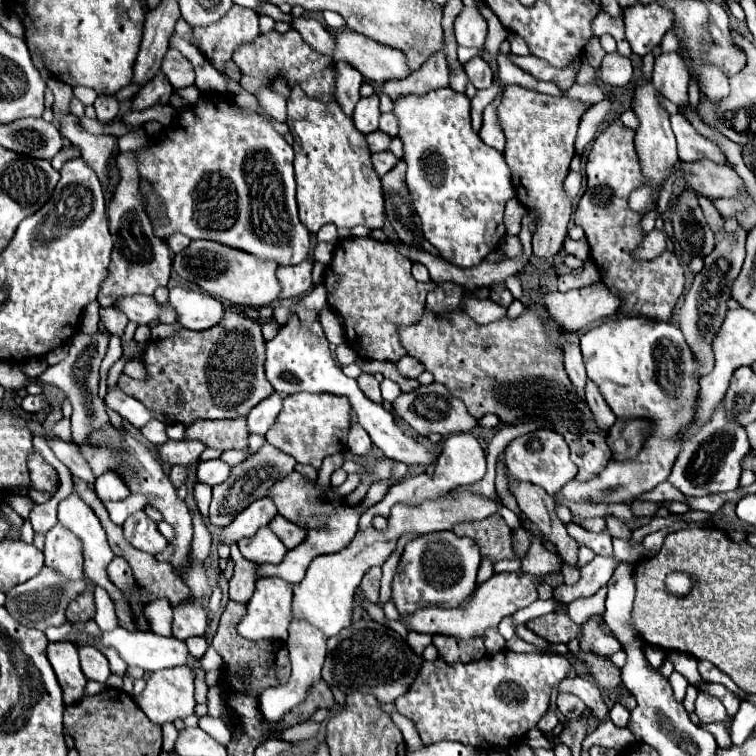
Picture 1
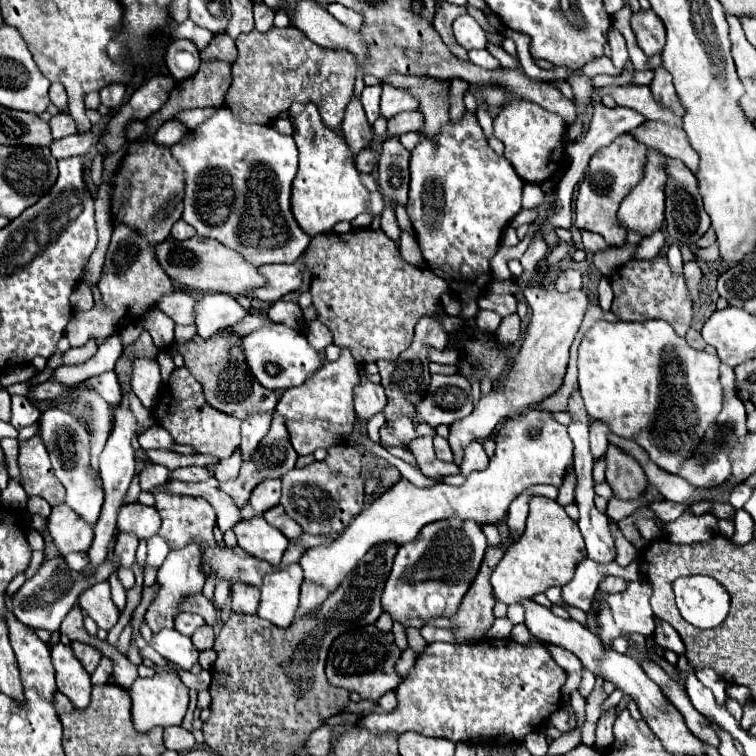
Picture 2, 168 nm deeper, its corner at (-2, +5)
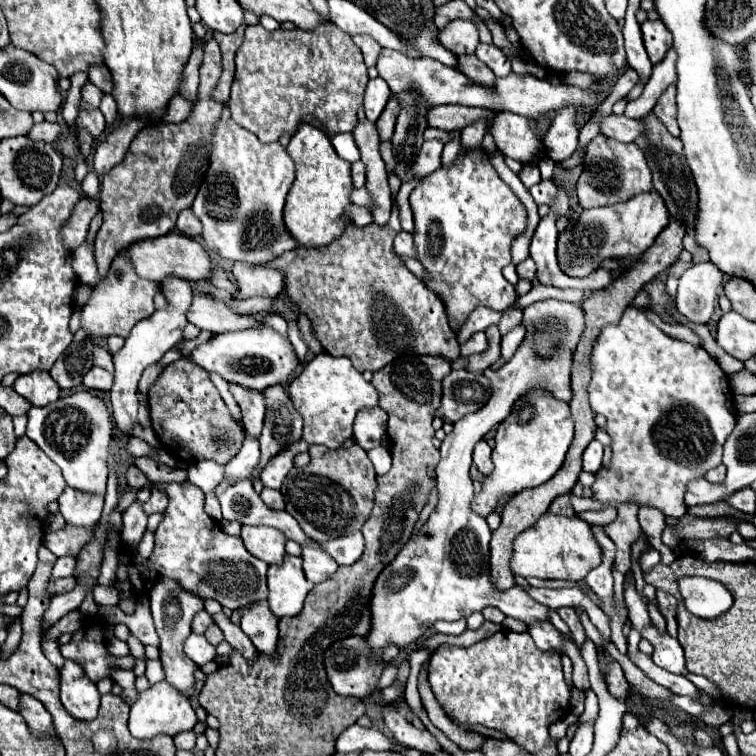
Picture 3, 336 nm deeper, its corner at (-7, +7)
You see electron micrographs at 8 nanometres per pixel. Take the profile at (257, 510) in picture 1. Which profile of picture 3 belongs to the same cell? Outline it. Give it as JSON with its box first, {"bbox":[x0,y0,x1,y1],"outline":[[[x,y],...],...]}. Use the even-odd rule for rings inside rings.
{"bbox":[260,440,308,490],"outline":[[[302,440],[294,446],[290,446],[288,450],[280,452],[276,458],[272,458],[268,462],[268,466],[262,470],[260,474],[260,480],[264,484],[264,488],[274,488],[274,490],[280,490],[284,478],[288,476],[290,468],[292,468],[292,458],[298,454],[298,452],[308,451],[308,444],[304,444]]]}

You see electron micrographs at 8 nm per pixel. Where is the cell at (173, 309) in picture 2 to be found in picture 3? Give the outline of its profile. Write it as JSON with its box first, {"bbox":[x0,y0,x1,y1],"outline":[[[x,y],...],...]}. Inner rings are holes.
{"bbox":[186,294,262,334],"outline":[[[204,294],[194,296],[186,318],[194,326],[198,326],[200,330],[208,330],[214,334],[232,332],[232,330],[246,330],[246,328],[254,328],[254,326],[262,324],[262,322],[254,320],[252,316],[234,314],[222,302],[216,302],[212,296],[204,296]]]}

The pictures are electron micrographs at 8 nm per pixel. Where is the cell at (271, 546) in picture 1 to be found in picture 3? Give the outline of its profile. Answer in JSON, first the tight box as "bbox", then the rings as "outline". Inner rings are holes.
{"bbox":[240,526,286,564],"outline":[[[242,526],[240,538],[248,552],[266,564],[280,564],[284,560],[286,540],[280,530],[270,526]]]}

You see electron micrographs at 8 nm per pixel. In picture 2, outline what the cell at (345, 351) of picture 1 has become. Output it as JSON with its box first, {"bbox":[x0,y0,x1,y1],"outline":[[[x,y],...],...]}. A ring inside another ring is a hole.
{"bbox":[277,348,361,454],"outline":[[[347,348],[335,362],[323,362],[303,386],[289,388],[277,404],[277,412],[285,416],[291,444],[297,454],[313,454],[315,448],[329,448],[333,444],[345,444],[355,426],[353,390],[361,382],[355,360]]]}

